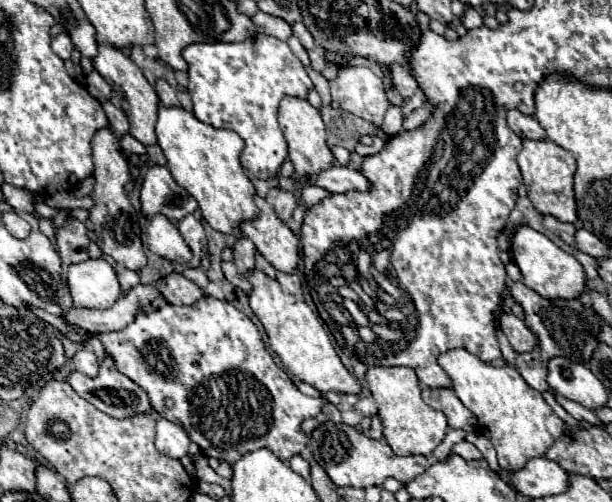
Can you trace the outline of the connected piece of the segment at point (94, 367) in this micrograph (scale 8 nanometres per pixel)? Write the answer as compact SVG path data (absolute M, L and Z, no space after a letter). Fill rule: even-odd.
M78 349L76 355L72 357L74 361L74 369L88 375L88 377L96 377L98 375L98 361L96 355L90 349Z

